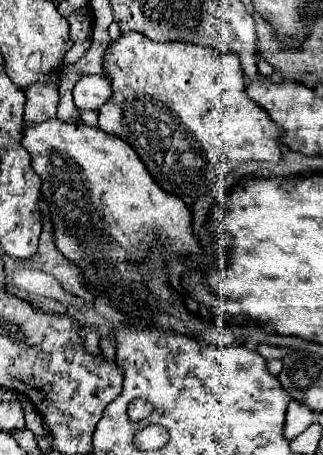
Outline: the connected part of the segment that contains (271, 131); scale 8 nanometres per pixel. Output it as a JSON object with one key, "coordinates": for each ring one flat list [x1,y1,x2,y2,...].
{"coordinates":[[129,32,129,34,121,34,117,40,113,40,109,44,109,48,103,54,103,70,111,82,111,90,113,90,113,98,109,102,105,102,105,106,99,110,99,128,109,132,109,134,117,134,119,138,123,138,125,142,131,144,131,148,139,154,139,158,143,160,143,164,147,166,147,170,151,172,151,176,157,180,157,184,169,192,179,196,187,206,193,202,195,196,203,196,207,192,207,188,211,184,217,182,219,176,235,170,237,166,219,166,219,162,227,160,233,164,241,164,247,160,267,160,267,162,279,162,281,158,281,148,279,148,279,136,281,136,281,128,265,114,265,110,261,106,257,106,245,92,245,76,241,70,241,62,239,56,235,56,233,52,229,54,221,54,217,50,213,50,211,46,197,46,191,42,153,42,151,38,145,38,143,34,137,32]]}

